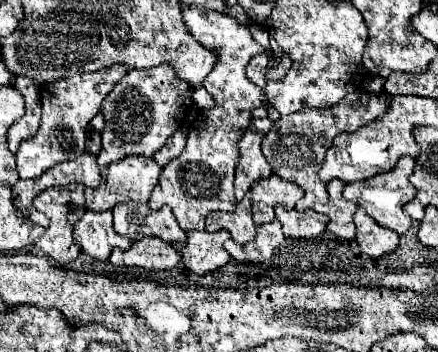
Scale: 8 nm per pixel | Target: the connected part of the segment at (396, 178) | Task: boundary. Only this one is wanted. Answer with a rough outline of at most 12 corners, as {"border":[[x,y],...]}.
{"border":[[401,157],[389,173],[345,185],[381,227],[401,235],[411,227],[403,205],[415,161]]}

